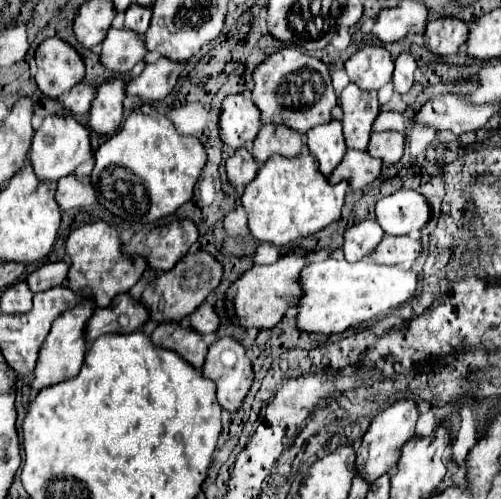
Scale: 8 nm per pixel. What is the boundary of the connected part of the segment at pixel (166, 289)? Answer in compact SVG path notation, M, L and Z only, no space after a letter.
M204 248L196 250L194 254L186 254L172 270L162 272L156 280L156 284L148 286L140 298L142 304L146 304L152 310L152 318L156 322L182 322L184 318L188 318L188 314L192 314L192 310L196 310L196 306L200 306L210 292L214 292L222 280L222 264Z

